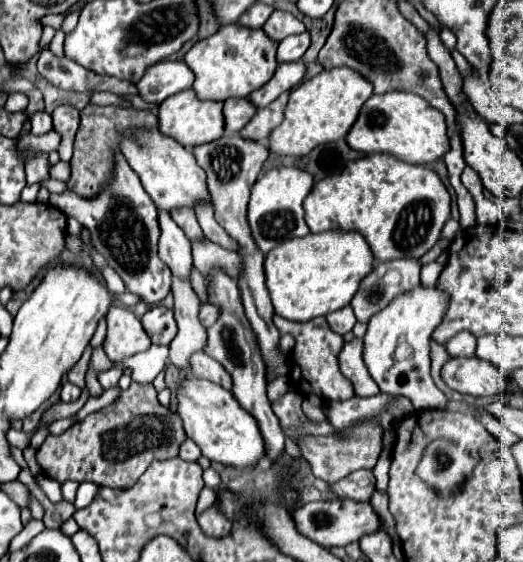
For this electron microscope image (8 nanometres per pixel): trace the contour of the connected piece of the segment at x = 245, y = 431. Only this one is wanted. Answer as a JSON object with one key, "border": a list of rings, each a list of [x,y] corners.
{"border":[[[184,378],[176,386],[176,400],[178,400],[178,414],[184,422],[184,432],[194,444],[202,450],[202,454],[226,466],[234,466],[238,470],[254,468],[256,460],[264,456],[264,440],[258,430],[258,422],[254,416],[244,412],[244,408],[236,402],[232,392],[212,384],[208,380],[198,378]]]}

